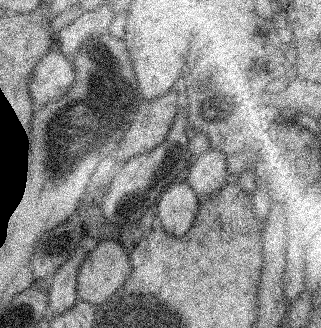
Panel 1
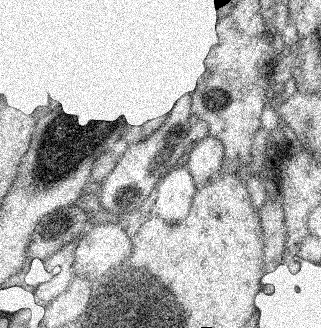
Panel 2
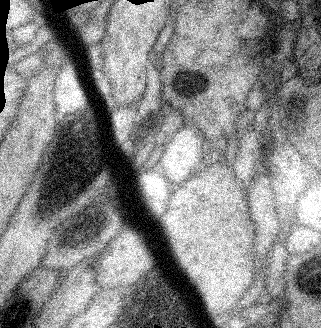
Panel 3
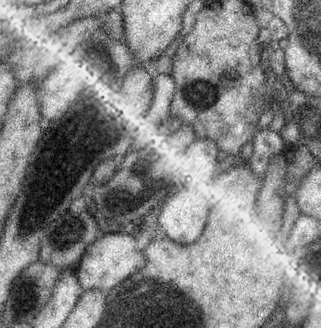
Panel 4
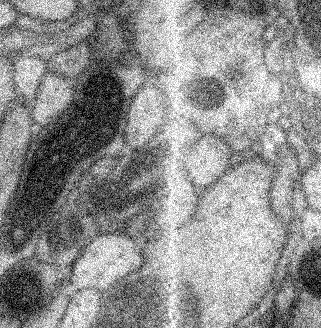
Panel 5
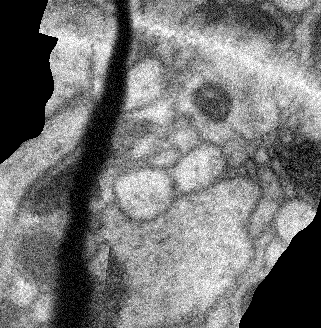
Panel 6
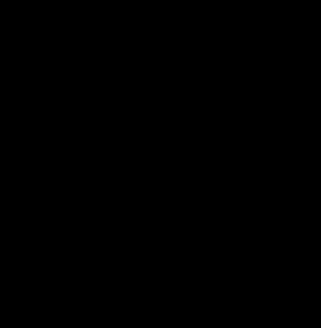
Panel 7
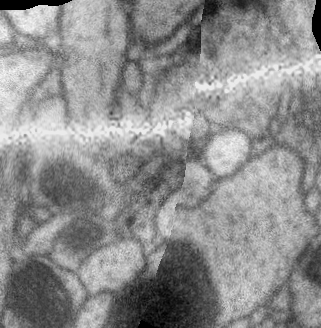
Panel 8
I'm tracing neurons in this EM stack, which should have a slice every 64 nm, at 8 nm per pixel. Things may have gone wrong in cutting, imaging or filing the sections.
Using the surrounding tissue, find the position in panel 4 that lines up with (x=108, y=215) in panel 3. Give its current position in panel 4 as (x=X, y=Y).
(x=82, y=224)

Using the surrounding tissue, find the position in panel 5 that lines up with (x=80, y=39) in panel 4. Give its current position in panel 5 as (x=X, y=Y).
(x=89, y=55)

